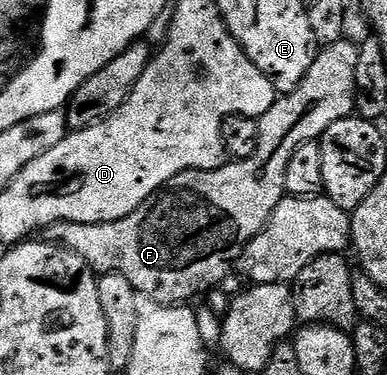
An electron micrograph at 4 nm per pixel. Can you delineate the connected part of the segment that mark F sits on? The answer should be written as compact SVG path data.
M345 37L338 39L333 45L322 48L316 54L313 65L309 65L309 73L305 73L305 77L297 85L297 89L280 94L275 100L273 109L269 109L269 113L262 115L259 120L259 140L257 141L257 153L253 153L253 157L248 159L240 159L238 161L224 162L222 167L213 169L212 171L186 171L177 177L169 180L164 187L160 187L157 193L153 193L144 201L137 209L133 209L133 213L129 213L129 217L118 219L117 221L109 221L108 223L54 223L51 227L44 227L41 235L48 243L57 243L59 246L69 249L73 253L77 253L83 258L91 270L99 275L107 275L111 271L121 273L121 277L126 277L129 285L133 285L133 289L141 295L147 295L153 301L158 303L174 303L176 305L187 305L195 299L199 294L210 292L212 289L220 286L219 282L226 277L230 271L233 271L233 264L238 260L240 249L252 239L257 237L257 233L269 221L269 217L273 213L273 209L277 209L277 205L285 197L285 169L289 165L289 157L293 157L293 149L297 149L297 145L302 143L314 143L322 140L323 134L329 129L329 125L333 125L342 119L352 118L355 111L355 82L357 81L357 53L358 46L349 42Z

